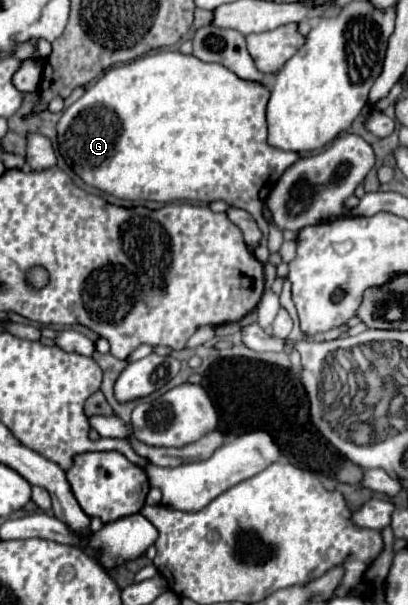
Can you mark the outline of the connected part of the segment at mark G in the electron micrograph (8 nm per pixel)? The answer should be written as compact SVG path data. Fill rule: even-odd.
M160 50L154 54L146 54L138 60L132 60L128 64L120 64L110 68L102 78L98 78L88 90L86 94L76 100L72 106L68 106L62 112L62 118L58 120L58 148L62 158L66 160L66 164L88 184L94 186L106 194L112 194L116 198L122 200L154 200L154 202L176 202L176 200L196 200L196 202L214 202L214 200L224 200L234 208L242 208L246 212L250 212L254 216L254 220L260 224L260 230L264 234L262 238L262 246L254 252L254 256L266 264L268 258L268 248L266 248L266 234L268 234L268 226L266 220L262 218L262 208L264 202L270 194L270 190L274 188L274 184L278 182L278 178L282 176L282 172L294 164L298 160L298 156L294 152L286 152L280 148L272 148L266 142L266 104L270 98L270 90L266 86L258 86L256 82L242 82L236 74L230 74L230 70L226 70L224 66L218 64L208 64L202 62L194 56L184 56L180 52L174 50Z

